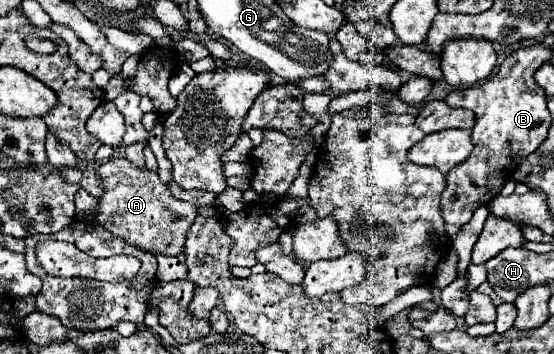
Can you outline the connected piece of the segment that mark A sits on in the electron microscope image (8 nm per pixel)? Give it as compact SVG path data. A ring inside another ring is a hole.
M109 158L107 162L99 164L95 170L97 170L99 184L105 188L105 194L99 198L95 212L79 214L79 216L75 216L75 220L97 222L97 224L105 226L105 230L109 230L111 234L123 238L125 244L135 246L143 252L153 252L153 254L163 254L163 256L177 256L183 252L185 234L197 216L195 204L175 198L169 192L169 188L159 180L157 172L149 172L147 168L135 168L127 158Z

